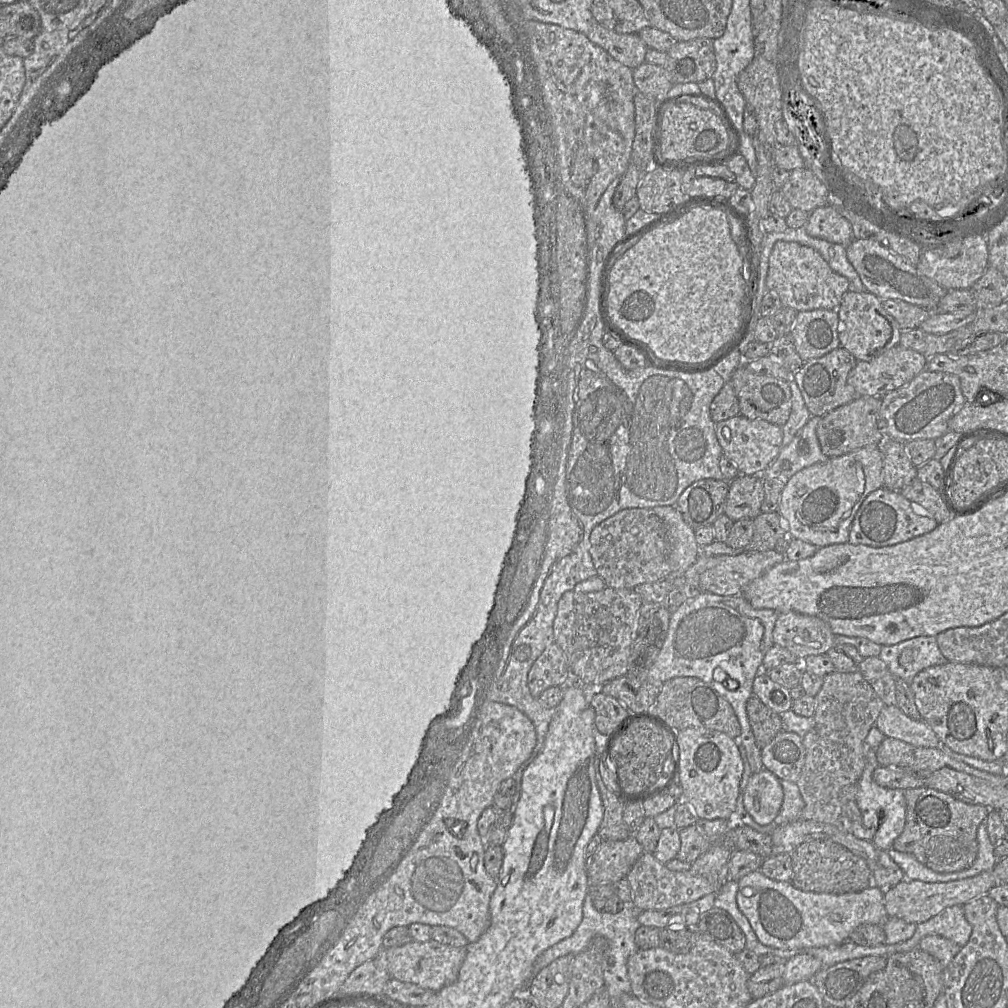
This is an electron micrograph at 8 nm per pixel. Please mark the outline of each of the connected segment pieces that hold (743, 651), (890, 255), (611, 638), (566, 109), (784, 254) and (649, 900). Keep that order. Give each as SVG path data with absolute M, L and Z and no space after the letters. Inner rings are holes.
M710 592L693 593L671 612L666 638L647 672L647 680L660 682L676 677L698 678L717 691L732 706L741 727L740 735L735 740L744 762L735 822L767 835L772 835L779 827L799 820L805 807L797 784L780 780L784 792L783 804L780 813L771 824L757 824L744 808L744 791L750 777L764 769L761 749L757 746L749 723L746 703L753 696L753 683L756 676L762 672L763 658L774 645L773 630L778 616L779 613L771 609L755 609L741 594L722 596ZM716 668L727 674L725 684L714 679ZM727 679L737 681L738 688L729 690L726 687Z
M854 239L846 246L846 255L867 292L874 294L879 299L902 300L927 311L935 311L939 301L948 291L923 275L904 257L885 248L875 240Z
M606 587L601 591L565 592L553 623L555 644L563 651L569 671L587 686L602 686L629 673L636 619L643 604L633 589Z
M525 16L524 30L552 116L562 181L577 198L583 212L591 214L608 186L613 181L618 181L631 164L635 137L634 97L639 92L633 79L633 69L615 60L585 34L575 30L531 20Z
M777 241L774 244L769 257L766 286L779 296L783 307L796 311L837 310L842 297L849 290L849 284L849 280L836 273L812 247L790 241Z
M643 852L626 876L632 891L632 903L642 911L665 910L694 902L715 893L715 888L704 877L693 875L690 870L671 871L655 859L653 853Z

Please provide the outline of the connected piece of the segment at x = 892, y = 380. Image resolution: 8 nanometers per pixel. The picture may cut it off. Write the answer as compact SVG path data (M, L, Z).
M897 345L871 361L857 361L849 372L847 383L857 397L883 397L909 383L919 373L926 370L927 358L919 352Z

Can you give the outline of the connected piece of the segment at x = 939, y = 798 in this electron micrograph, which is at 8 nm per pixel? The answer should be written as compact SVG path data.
M919 787L904 791L907 804L906 823L893 848L914 856L938 873L954 873L970 868L978 853L977 831L990 811L983 805L965 803L947 793Z

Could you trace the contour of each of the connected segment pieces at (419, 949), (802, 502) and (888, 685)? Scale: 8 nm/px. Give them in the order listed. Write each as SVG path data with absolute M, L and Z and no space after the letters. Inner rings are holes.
M429 940L427 942L411 941L398 947L382 948L375 959L392 979L439 992L457 980L465 956L466 948L448 946Z
M866 446L795 473L782 490L777 512L786 526L789 538L800 539L818 548L849 542L853 519L866 497L883 487L883 454L879 446Z
M878 656L866 657L858 670L886 705L896 705L895 676Z

